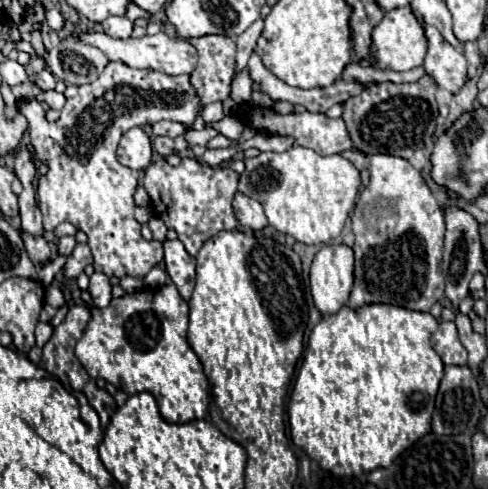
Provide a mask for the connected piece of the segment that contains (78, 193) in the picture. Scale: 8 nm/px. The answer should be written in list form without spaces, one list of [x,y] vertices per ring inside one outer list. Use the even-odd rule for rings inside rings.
[[[111,61],[105,71],[89,85],[81,85],[79,93],[73,99],[67,99],[59,121],[49,123],[45,119],[43,107],[35,97],[21,99],[19,111],[29,121],[29,145],[33,147],[33,153],[37,159],[49,163],[49,173],[43,175],[37,183],[37,197],[39,197],[39,209],[43,213],[43,229],[51,233],[59,223],[69,221],[77,229],[87,233],[87,245],[93,253],[93,267],[95,271],[101,271],[109,277],[145,277],[151,267],[159,265],[163,261],[163,245],[159,241],[145,241],[141,235],[141,225],[133,217],[133,193],[138,187],[137,171],[123,167],[117,161],[117,143],[125,131],[131,127],[157,123],[161,119],[179,121],[183,125],[191,125],[195,117],[199,115],[199,99],[195,97],[195,91],[189,83],[189,75],[177,75],[169,77],[159,71],[149,69],[131,69],[121,61]]]

